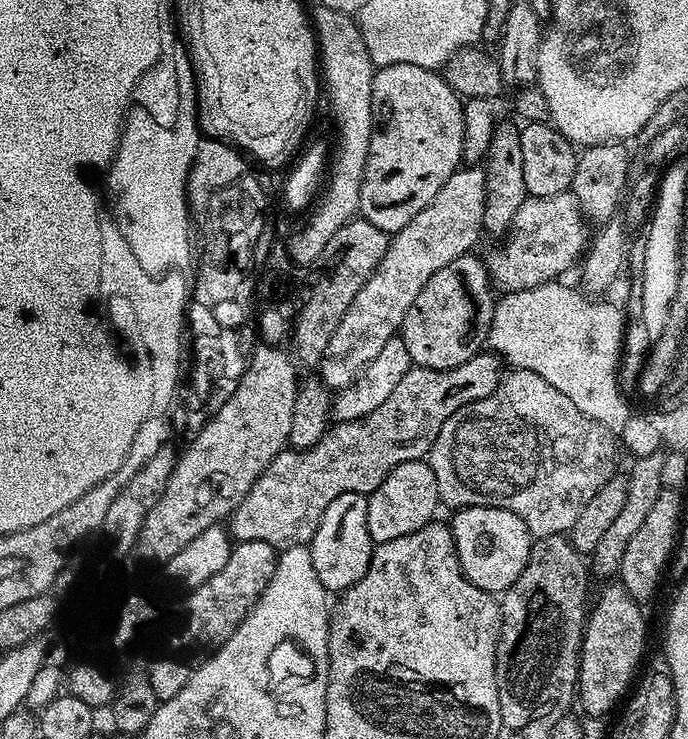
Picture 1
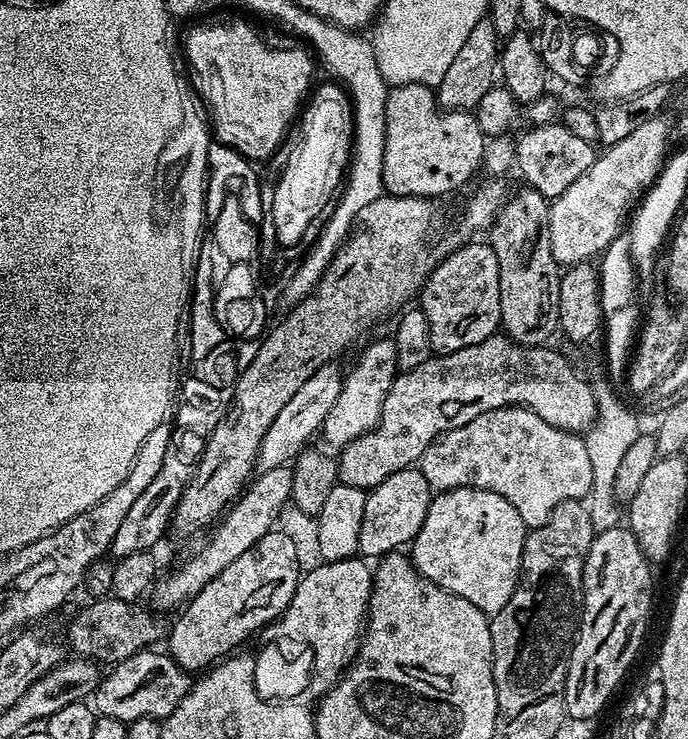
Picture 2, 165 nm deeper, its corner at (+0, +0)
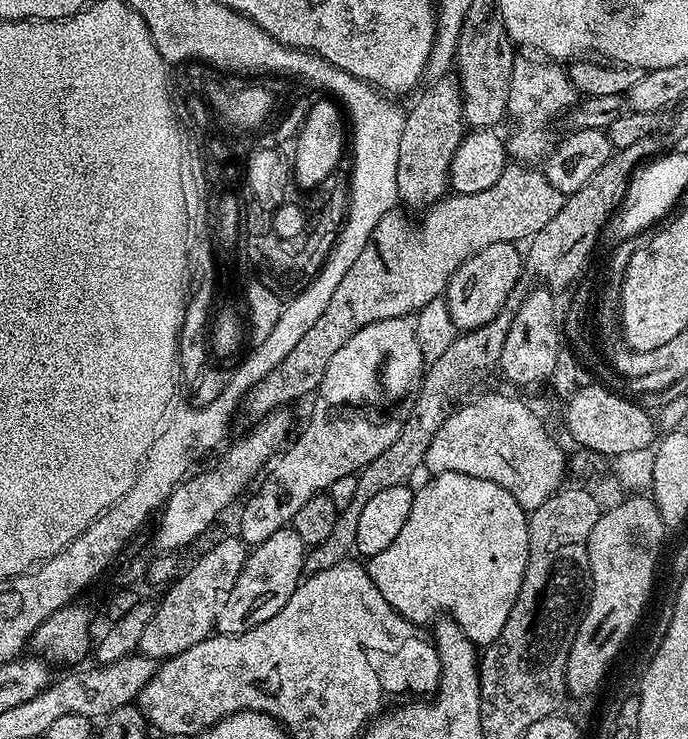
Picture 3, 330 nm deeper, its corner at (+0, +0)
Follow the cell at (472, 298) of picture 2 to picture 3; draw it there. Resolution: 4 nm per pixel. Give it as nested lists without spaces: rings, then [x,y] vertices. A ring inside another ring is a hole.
[[[494,242],[494,246],[486,246],[478,254],[474,254],[448,280],[446,299],[450,318],[454,326],[461,332],[486,326],[509,303],[508,295],[516,288],[520,280],[520,271],[526,268],[526,260],[521,249],[510,242]]]

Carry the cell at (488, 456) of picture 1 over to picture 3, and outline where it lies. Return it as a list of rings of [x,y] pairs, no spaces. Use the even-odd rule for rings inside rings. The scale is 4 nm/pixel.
[[[488,392],[466,403],[442,422],[426,450],[423,467],[432,474],[457,472],[495,482],[514,494],[526,510],[542,506],[565,483],[564,468],[566,472],[566,452],[564,456],[547,426],[522,401],[500,392]]]

